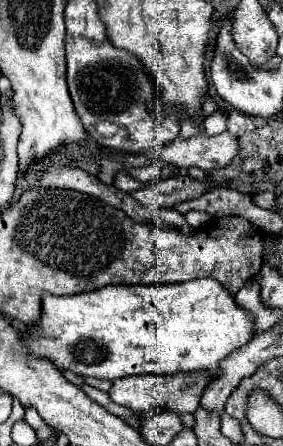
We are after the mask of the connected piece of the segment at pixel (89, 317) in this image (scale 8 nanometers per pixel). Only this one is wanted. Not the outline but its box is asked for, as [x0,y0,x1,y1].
[22,278,254,380]

